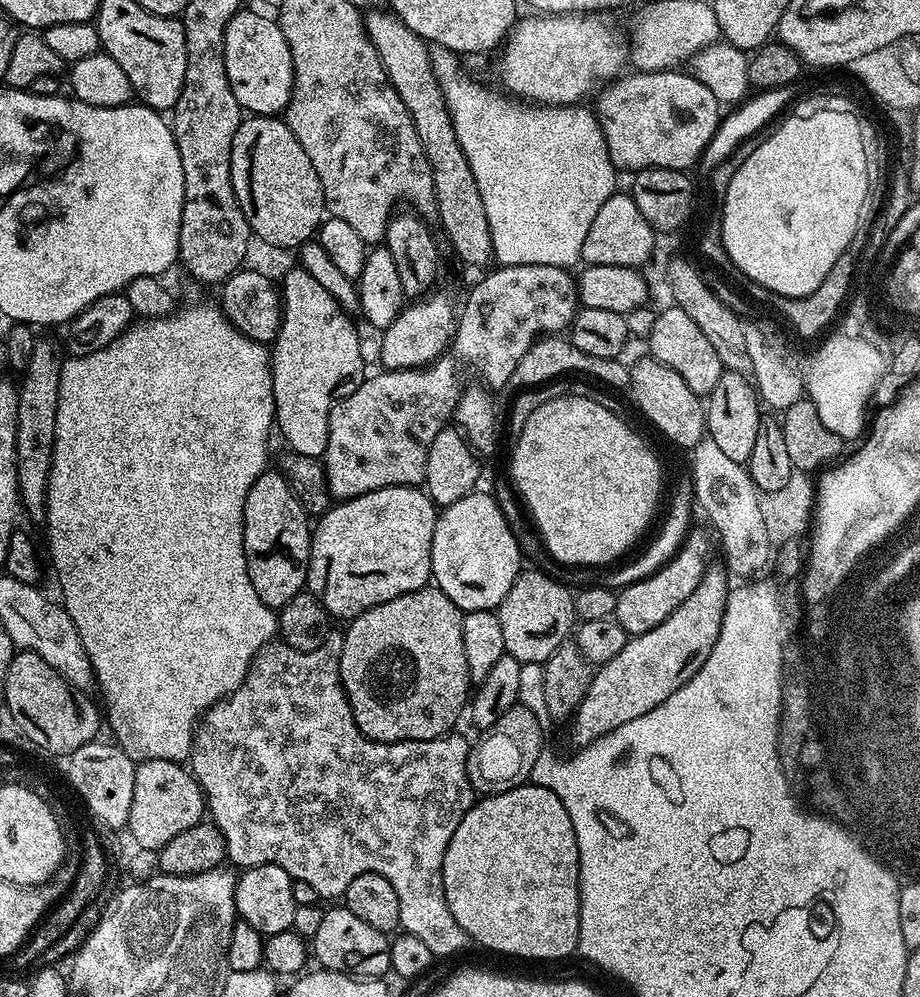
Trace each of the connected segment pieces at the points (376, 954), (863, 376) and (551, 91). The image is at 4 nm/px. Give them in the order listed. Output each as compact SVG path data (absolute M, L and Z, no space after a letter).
M343 906L328 908L322 922L318 925L318 934L310 938L310 952L321 969L329 972L345 972L347 976L357 978L380 978L390 969L390 940L387 935L367 922L362 922L355 914Z
M838 334L830 337L815 354L811 366L808 366L806 372L806 392L808 398L814 402L818 409L818 416L823 424L833 431L834 434L846 441L850 442L852 438L857 438L865 431L866 420L864 424L864 416L866 414L866 406L875 395L878 382L884 373L885 368L880 364L878 354L874 352L873 347L864 343L862 336L848 336L846 334Z
M570 12L562 16L547 14L528 14L528 17L517 19L513 29L508 33L503 45L504 57L500 60L499 87L505 93L525 102L535 102L555 106L557 104L579 105L589 96L595 97L606 84L611 84L625 71L630 60L630 44L620 37L616 28L611 28L604 16Z

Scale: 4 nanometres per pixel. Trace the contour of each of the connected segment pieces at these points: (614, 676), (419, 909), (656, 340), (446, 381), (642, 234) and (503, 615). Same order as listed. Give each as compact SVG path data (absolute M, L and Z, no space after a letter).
M723 567L705 568L702 582L698 582L694 594L690 594L690 598L686 598L686 602L682 602L682 606L678 606L678 610L674 610L674 614L670 614L666 622L654 626L654 630L646 630L646 634L631 637L616 657L595 669L590 690L586 690L586 698L582 698L582 702L570 717L572 740L576 746L592 744L600 736L618 730L618 726L626 726L626 722L634 722L634 718L650 714L654 706L662 706L662 702L666 702L666 698L670 698L674 690L686 686L686 682L690 682L690 678L694 678L694 674L702 670L702 662L706 662L710 650L716 645L718 634L724 629L729 591L730 576Z
M332 630L329 631L326 642L318 646L318 650L299 652L287 646L269 646L260 651L252 659L244 685L201 716L192 740L190 770L204 790L211 819L226 838L227 859L235 867L245 869L266 864L280 866L293 880L307 882L314 890L318 890L321 898L343 897L346 886L350 886L350 882L354 882L358 874L382 874L382 878L386 878L390 886L394 886L394 894L398 894L400 928L414 934L414 938L422 938L422 942L430 946L433 957L452 956L455 952L462 951L469 939L462 926L454 922L450 906L446 906L446 894L442 886L442 862L446 846L450 846L450 838L454 838L454 830L458 830L458 822L462 822L462 818L472 809L474 803L474 789L466 774L469 741L464 741L462 737L456 736L457 734L439 736L433 740L404 740L401 744L383 744L366 738L354 722L354 714L350 710L340 681L340 647L343 641L343 635Z
M678 306L671 307L657 315L654 330L648 335L646 344L647 347L652 347L651 359L670 366L670 370L674 370L674 374L681 376L682 382L690 386L690 390L694 390L701 398L707 398L714 390L714 386L718 386L718 378L726 370L718 354L714 354L710 338L706 338L702 330L698 330L698 325L690 319L690 314L686 314L686 310Z
M445 354L434 363L429 364L427 368L403 368L402 370L380 370L377 376L369 375L358 386L358 390L354 390L354 394L350 394L346 398L342 398L330 410L330 418L328 419L328 441L326 442L326 450L322 457L324 473L326 474L326 482L328 483L328 492L333 501L349 500L350 498L358 498L362 494L370 494L374 490L382 490L383 488L393 488L394 486L420 486L424 483L424 475L426 474L426 458L430 450L430 442L434 442L434 438L438 438L438 434L443 428L449 427L450 421L456 415L456 397L458 395L458 387L456 388L456 360L451 354Z
M617 191L615 196L606 198L602 202L602 210L594 217L590 226L590 234L586 234L586 242L582 242L580 260L585 265L597 264L598 266L626 266L639 269L652 256L652 247L658 239L657 233L642 218L642 210L634 202L634 198L627 191Z
M521 571L498 609L505 653L518 658L521 666L543 665L550 654L554 654L554 650L558 650L558 646L569 639L573 631L576 620L573 595L573 589L559 584L554 577L544 572Z

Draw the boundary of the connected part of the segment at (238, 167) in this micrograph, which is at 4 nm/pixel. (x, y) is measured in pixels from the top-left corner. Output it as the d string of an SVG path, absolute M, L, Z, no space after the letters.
M252 114L241 119L232 143L230 174L238 206L242 206L242 214L246 214L246 222L251 226L253 237L257 241L261 240L272 248L296 250L319 233L320 226L326 219L322 182L318 182L318 174L314 174L314 166L306 155L306 150L302 150L298 138L294 138L290 126L279 115Z

